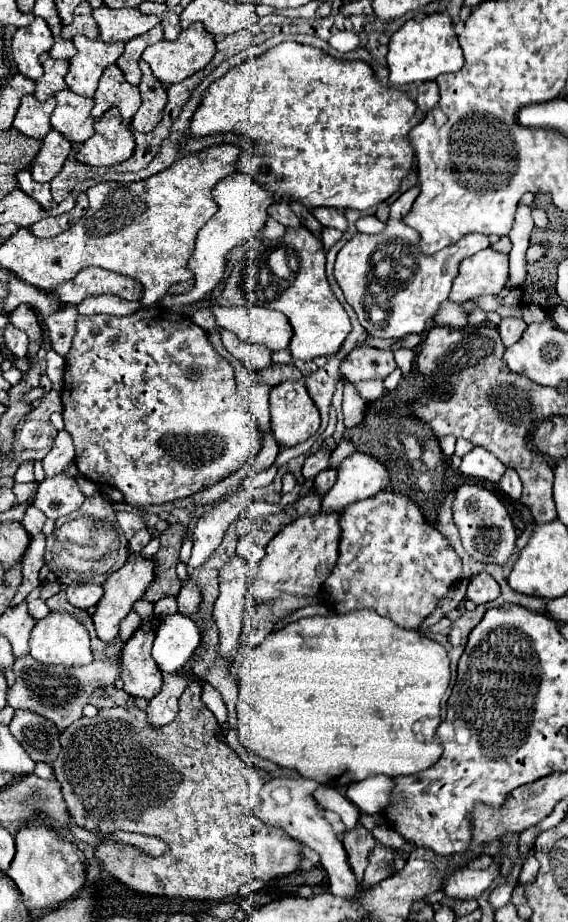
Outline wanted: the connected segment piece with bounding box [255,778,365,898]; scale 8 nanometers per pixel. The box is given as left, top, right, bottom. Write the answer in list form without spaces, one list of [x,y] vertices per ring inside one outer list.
[[[273,778],[261,790],[261,804],[255,808],[255,816],[269,826],[283,828],[291,838],[301,840],[305,846],[313,848],[321,856],[321,864],[329,874],[331,892],[339,898],[355,898],[355,894],[361,894],[361,890],[365,888],[355,878],[355,872],[347,862],[347,852],[343,850],[343,844],[337,840],[331,824],[325,820],[324,813],[312,796],[319,786],[321,786],[319,782],[309,778],[301,778],[301,780]]]

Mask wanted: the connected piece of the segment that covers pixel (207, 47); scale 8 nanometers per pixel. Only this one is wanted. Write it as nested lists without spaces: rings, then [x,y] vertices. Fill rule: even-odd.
[[[197,22],[197,24],[191,24],[187,30],[183,30],[179,34],[179,38],[173,42],[161,40],[157,44],[151,44],[149,48],[145,48],[141,58],[151,66],[153,74],[159,82],[175,84],[175,82],[189,78],[191,74],[203,70],[211,62],[213,56],[215,56],[215,40],[211,34],[207,34],[205,26],[201,26],[201,22]]]

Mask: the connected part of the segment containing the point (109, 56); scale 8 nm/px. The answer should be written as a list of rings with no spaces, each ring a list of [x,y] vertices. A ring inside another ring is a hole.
[[[75,36],[73,44],[77,54],[69,60],[71,68],[65,76],[65,82],[73,92],[81,96],[93,96],[103,70],[115,64],[115,60],[123,54],[123,42],[107,44],[103,40]]]

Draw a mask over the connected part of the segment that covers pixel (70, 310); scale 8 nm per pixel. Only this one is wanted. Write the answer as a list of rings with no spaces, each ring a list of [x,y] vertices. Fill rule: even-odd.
[[[59,304],[55,314],[49,314],[45,320],[45,326],[49,330],[51,338],[51,348],[59,354],[65,356],[71,346],[71,338],[75,334],[75,320],[77,320],[77,306],[65,306]]]

